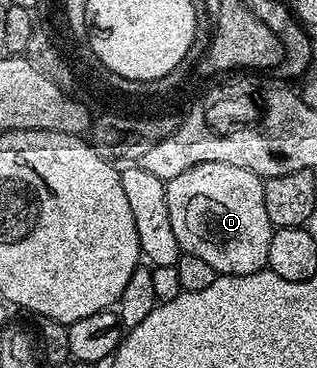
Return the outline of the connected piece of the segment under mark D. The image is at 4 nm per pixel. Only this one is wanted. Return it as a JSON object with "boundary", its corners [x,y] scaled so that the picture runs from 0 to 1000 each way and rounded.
{"boundary":[[[644,440],[524,492],[524,524],[543,636],[555,636],[555,658],[577,685],[618,690],[618,701],[656,712],[656,723],[669,723],[691,750],[767,750],[823,739],[842,726],[845,668],[868,617],[833,563],[830,481],[795,473],[795,462],[770,462],[770,451],[719,451],[719,440]]]}

